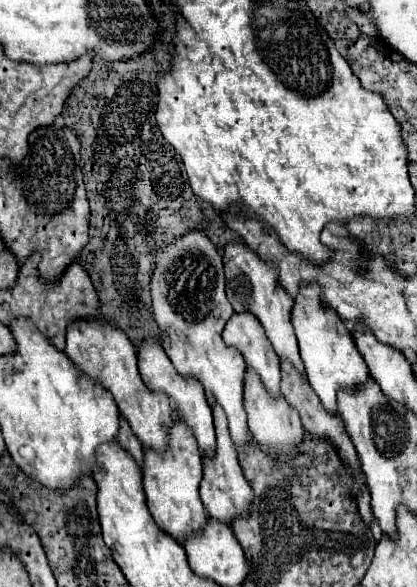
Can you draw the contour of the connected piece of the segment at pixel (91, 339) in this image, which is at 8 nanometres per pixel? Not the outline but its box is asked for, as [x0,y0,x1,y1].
[64,320,174,454]

